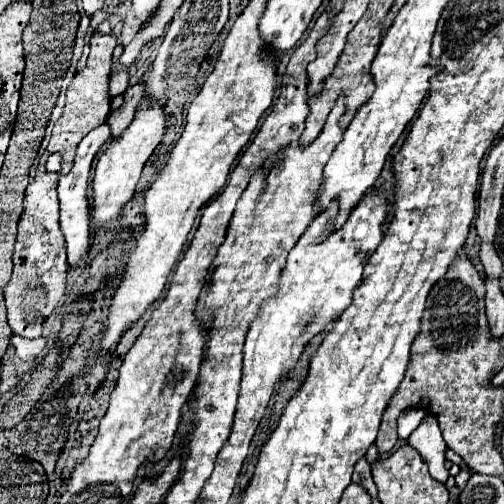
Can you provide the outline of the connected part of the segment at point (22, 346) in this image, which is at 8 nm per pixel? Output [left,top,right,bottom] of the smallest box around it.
[9,337,47,361]

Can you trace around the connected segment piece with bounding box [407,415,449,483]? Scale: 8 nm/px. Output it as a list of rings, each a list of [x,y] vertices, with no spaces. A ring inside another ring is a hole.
[[[427,415],[427,419],[421,421],[421,425],[411,433],[407,443],[419,451],[426,463],[429,463],[431,477],[445,483],[449,477],[449,471],[445,469],[445,450],[447,445],[439,431],[437,419],[433,415]]]

